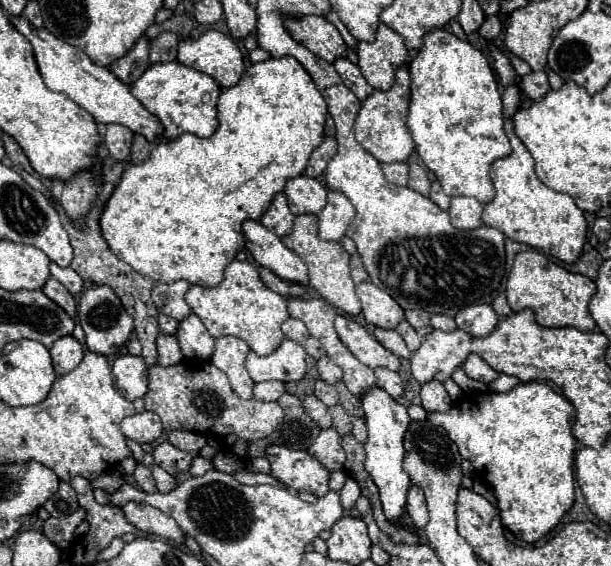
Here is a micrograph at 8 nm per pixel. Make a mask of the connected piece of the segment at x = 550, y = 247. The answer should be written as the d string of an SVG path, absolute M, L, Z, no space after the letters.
M515 84L505 86L503 90L503 114L505 114L505 132L511 140L513 152L491 164L491 180L495 184L495 198L485 204L483 224L501 230L507 238L515 242L529 244L541 252L559 258L561 262L575 262L583 250L588 237L588 224L583 212L575 206L569 194L555 192L547 188L533 170L533 156L529 150L515 138L511 116L519 106L519 88Z

